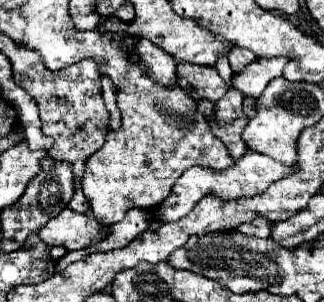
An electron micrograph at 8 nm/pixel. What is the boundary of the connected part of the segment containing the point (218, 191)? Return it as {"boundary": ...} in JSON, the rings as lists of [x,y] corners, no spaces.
{"boundary":[[[251,149],[245,151],[245,155],[241,159],[237,159],[231,167],[223,169],[223,171],[215,171],[215,169],[209,169],[209,167],[203,167],[203,165],[193,165],[189,167],[175,183],[173,191],[169,193],[169,197],[165,197],[159,205],[157,205],[157,215],[161,217],[163,223],[171,223],[171,221],[179,221],[181,217],[185,217],[193,205],[205,197],[207,193],[215,193],[219,197],[253,197],[257,193],[263,193],[269,183],[285,177],[287,173],[291,173],[293,167],[289,165],[283,165],[279,161],[273,161],[271,157],[265,157],[261,153],[255,153]]]}

